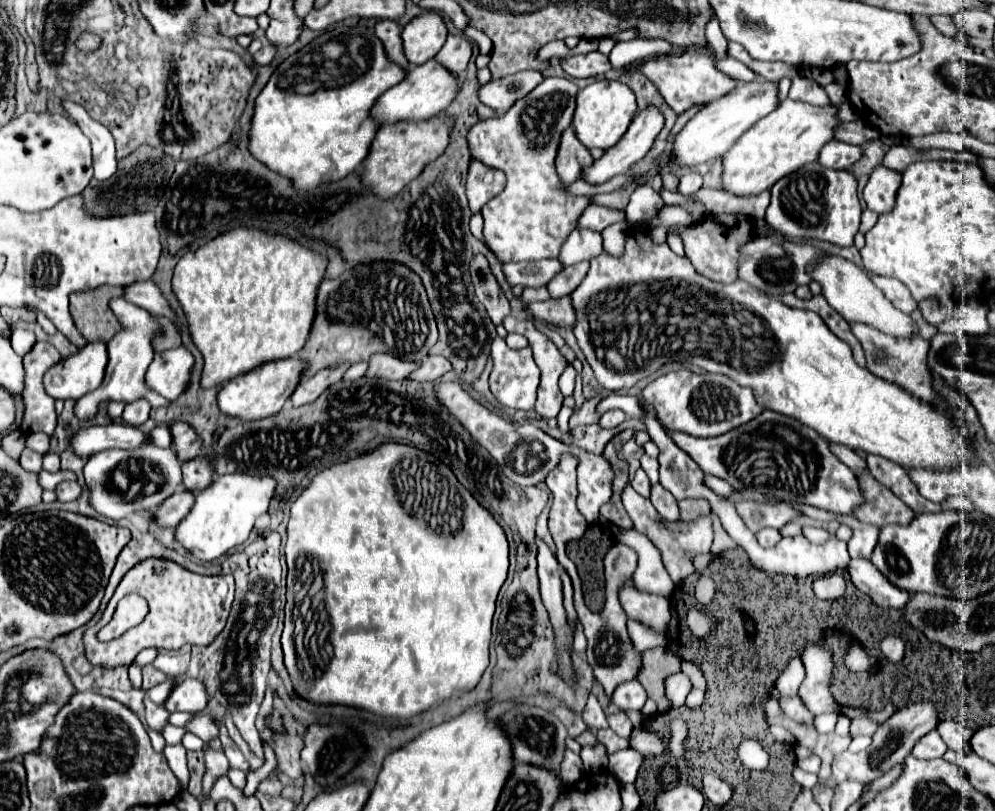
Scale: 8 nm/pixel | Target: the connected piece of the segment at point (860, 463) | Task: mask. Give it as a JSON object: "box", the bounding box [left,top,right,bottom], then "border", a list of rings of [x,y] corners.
{"box":[829,443,869,477],"border":[[[829,443],[831,445],[831,451],[859,477],[859,473],[863,473],[863,471],[869,471],[867,469],[867,463],[865,463],[865,459],[863,457],[859,457],[855,451],[851,451],[849,447],[843,447],[843,445],[837,445],[837,443]]]}

